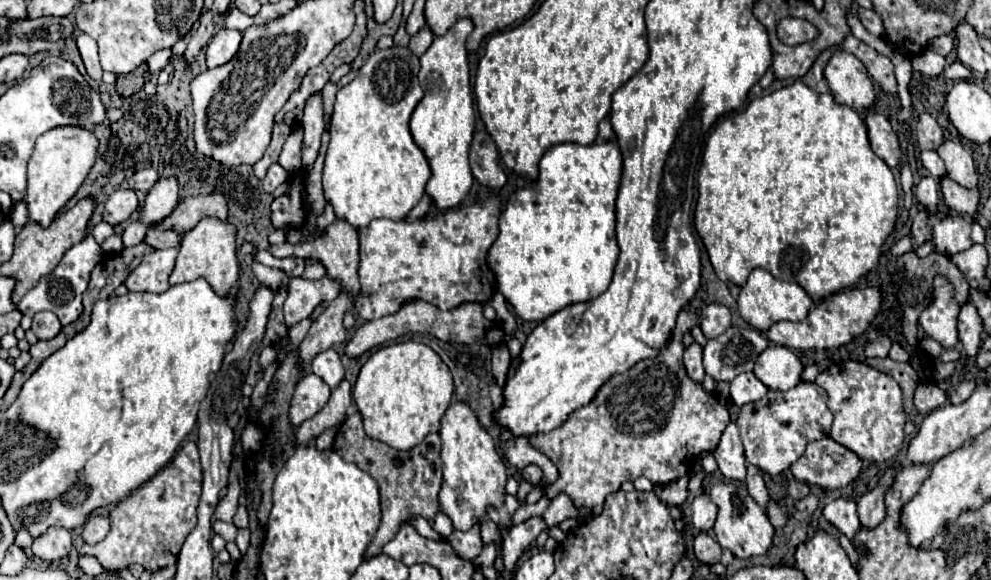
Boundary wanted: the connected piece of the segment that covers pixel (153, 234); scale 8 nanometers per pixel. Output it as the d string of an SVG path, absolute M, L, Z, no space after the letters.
M147 229L147 235L143 239L143 243L151 245L153 249L167 249L167 247L173 247L179 243L179 235L173 233L171 229L169 231L161 231L161 229Z

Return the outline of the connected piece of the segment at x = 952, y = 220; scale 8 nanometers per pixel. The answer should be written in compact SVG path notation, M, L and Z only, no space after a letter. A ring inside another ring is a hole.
M951 213L943 215L943 219L933 225L933 235L931 235L933 251L947 257L967 251L973 245L971 225L973 217L969 215L951 215Z

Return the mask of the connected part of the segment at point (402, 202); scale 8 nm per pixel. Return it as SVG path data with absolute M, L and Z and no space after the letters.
M393 45L391 49L373 51L363 67L357 71L357 77L339 89L333 121L331 121L331 141L325 155L323 169L323 191L325 199L333 205L335 215L349 221L355 229L365 227L371 219L403 219L417 205L425 193L425 185L431 179L431 167L425 153L411 139L409 119L417 103L423 99L423 89L417 79L419 57L409 47Z

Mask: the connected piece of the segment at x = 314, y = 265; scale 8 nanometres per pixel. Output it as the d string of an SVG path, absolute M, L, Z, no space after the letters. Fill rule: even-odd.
M309 259L309 265L307 265L307 271L301 275L303 279L319 279L319 277L323 277L325 275L325 269L323 269L323 265L321 263L317 263L315 259Z

